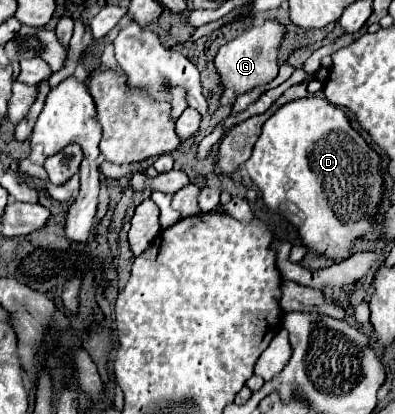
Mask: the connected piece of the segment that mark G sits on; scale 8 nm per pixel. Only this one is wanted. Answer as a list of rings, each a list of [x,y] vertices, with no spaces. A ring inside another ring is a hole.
[[[267,19],[261,25],[253,25],[249,31],[241,33],[237,39],[229,41],[227,45],[223,45],[215,57],[215,67],[221,75],[221,83],[223,89],[235,89],[237,95],[257,87],[257,85],[265,85],[269,83],[273,77],[277,77],[277,49],[283,41],[285,35],[285,25]]]

